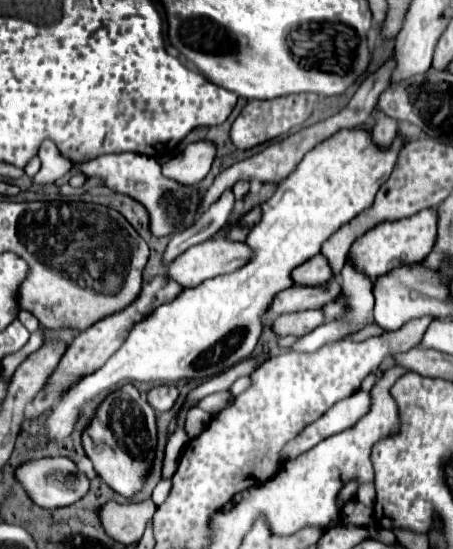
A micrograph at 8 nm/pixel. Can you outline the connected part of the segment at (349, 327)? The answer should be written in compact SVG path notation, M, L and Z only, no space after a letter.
M347 257L345 261L345 267L341 271L341 281L343 281L343 297L345 297L345 313L341 319L337 321L331 321L331 323L323 323L321 327L317 327L315 331L299 337L295 343L293 343L293 351L299 351L299 353L315 353L319 351L323 345L329 345L329 343L337 343L337 341L345 341L349 339L351 335L355 335L357 331L361 331L363 327L371 325L373 323L373 285L375 285L375 279L371 279L369 275L365 275L363 271L355 269L351 257Z

